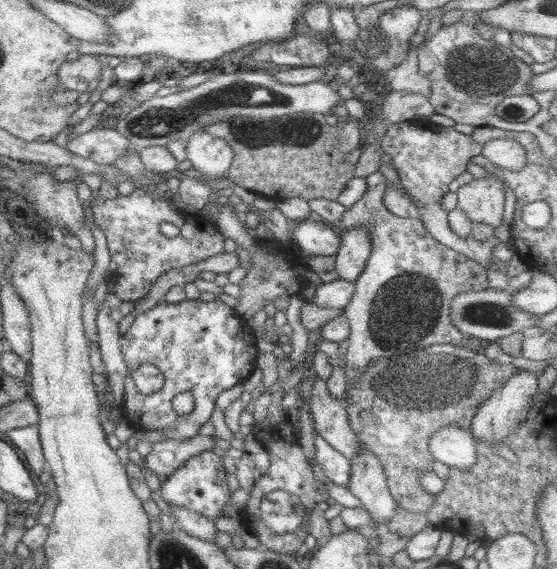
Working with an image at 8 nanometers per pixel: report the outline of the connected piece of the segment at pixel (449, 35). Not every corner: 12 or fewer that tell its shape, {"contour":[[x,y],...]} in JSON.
{"contour":[[470,23],[417,46],[436,113],[499,127],[534,73]]}

